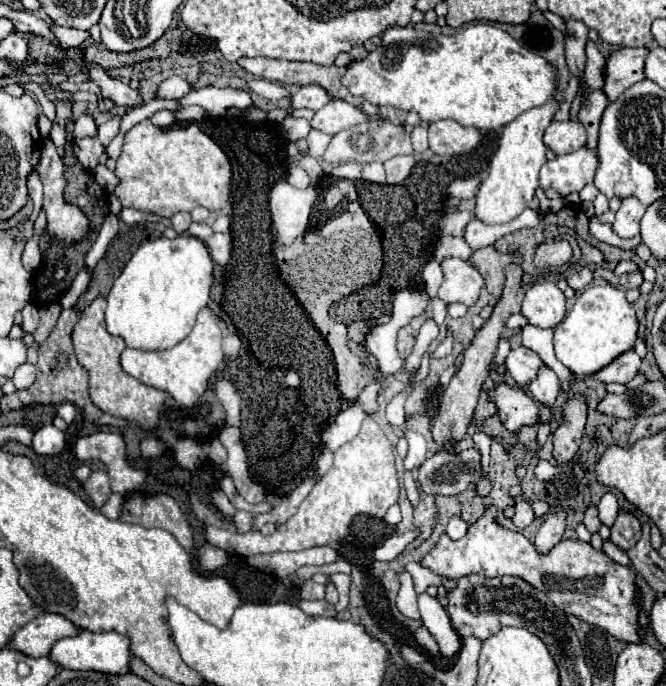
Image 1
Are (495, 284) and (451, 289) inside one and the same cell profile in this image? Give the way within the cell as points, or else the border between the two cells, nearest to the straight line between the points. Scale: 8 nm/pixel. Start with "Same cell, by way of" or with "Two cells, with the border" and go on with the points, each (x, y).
Two cells, with the border (469, 261), (472, 262), (474, 266), (476, 266), (478, 272), (480, 272), (480, 274), (482, 274), (482, 276), (484, 277), (485, 286)

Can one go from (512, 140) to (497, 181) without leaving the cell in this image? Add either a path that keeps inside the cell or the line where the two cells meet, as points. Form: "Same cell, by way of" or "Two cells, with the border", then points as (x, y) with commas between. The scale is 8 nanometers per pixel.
Same cell, by way of (497, 180)

